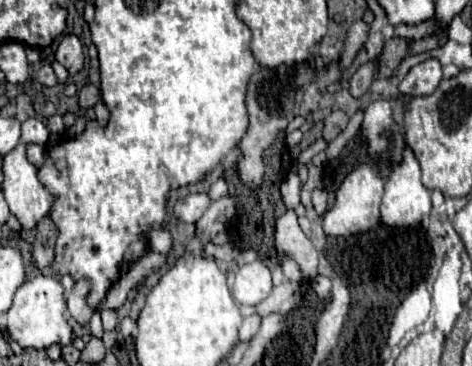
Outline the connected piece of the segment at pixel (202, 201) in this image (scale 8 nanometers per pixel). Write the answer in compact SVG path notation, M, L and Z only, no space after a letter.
M189 194L175 204L175 214L183 222L197 222L209 206L211 206L211 198L207 194Z

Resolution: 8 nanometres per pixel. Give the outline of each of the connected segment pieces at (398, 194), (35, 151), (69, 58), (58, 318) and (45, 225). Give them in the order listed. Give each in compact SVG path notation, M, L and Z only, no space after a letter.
M411 150L403 152L403 162L397 164L387 180L383 202L381 202L381 222L391 228L413 228L423 222L431 212L431 192L421 184L419 162Z
M29 144L27 146L27 160L39 168L43 164L43 148L39 144Z
M65 36L55 52L57 62L61 62L71 76L83 68L83 48L77 36Z
M35 276L18 288L7 312L7 332L21 348L45 348L51 344L69 344L71 328L67 324L67 306L63 302L63 288L57 278Z
M45 216L37 226L37 236L33 242L33 264L35 268L47 268L53 262L53 246L55 246L57 230L49 216Z

